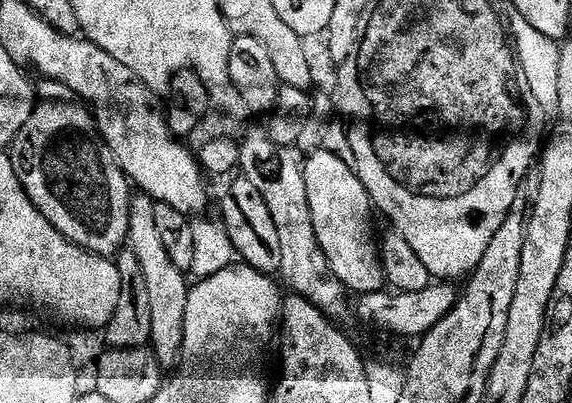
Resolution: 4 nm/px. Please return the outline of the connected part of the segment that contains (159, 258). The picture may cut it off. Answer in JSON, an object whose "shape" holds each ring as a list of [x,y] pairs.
{"shape":[[[137,193],[130,198],[127,247],[135,253],[139,266],[143,269],[143,277],[147,280],[147,298],[151,305],[149,342],[153,355],[161,362],[162,368],[176,368],[185,346],[185,310],[191,283],[186,272],[175,269],[167,248],[163,246],[163,240],[159,238],[159,232],[155,226],[155,203],[148,195]]]}

